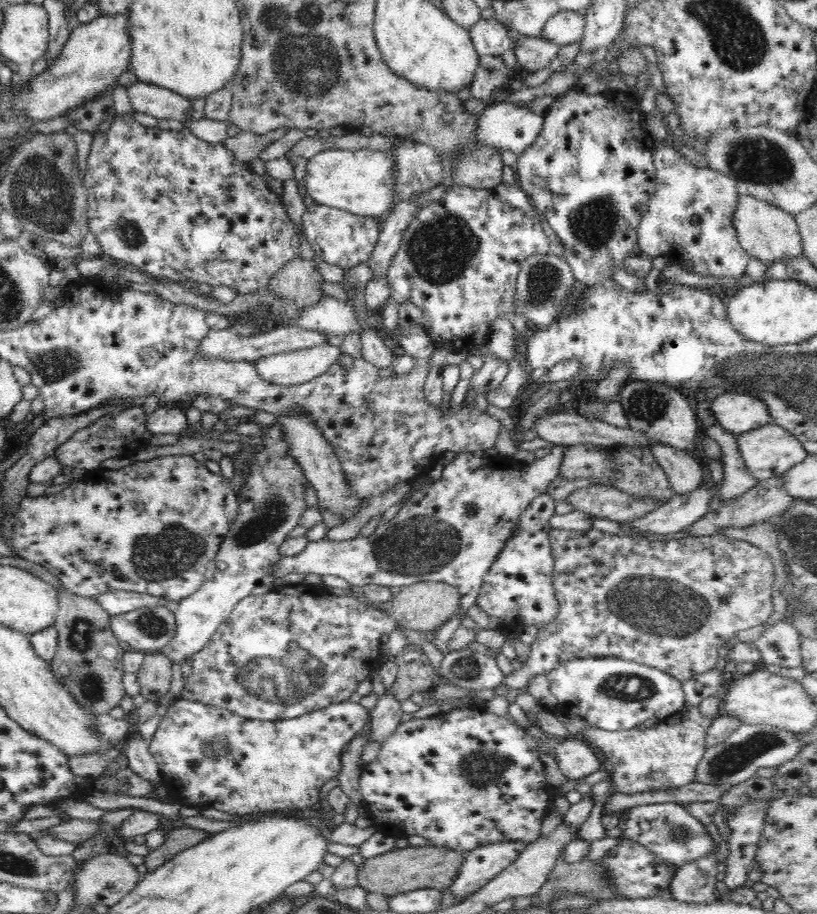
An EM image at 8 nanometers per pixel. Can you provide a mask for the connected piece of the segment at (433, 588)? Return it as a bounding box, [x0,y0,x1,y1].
[391,582,459,632]

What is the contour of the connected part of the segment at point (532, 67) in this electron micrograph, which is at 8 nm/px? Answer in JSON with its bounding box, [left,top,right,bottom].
[513,37,561,73]

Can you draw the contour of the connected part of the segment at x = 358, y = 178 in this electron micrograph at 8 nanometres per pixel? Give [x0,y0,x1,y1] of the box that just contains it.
[306,149,396,219]

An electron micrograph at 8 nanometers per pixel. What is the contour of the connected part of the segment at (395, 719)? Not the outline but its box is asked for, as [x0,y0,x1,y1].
[367,688,404,744]

